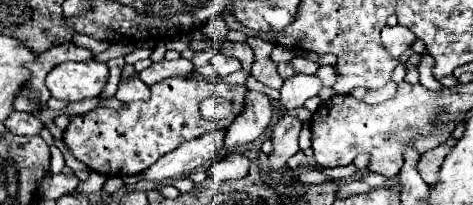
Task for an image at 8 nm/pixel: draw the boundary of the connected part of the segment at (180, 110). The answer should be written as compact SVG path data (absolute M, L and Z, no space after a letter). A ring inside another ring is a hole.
M168 78L154 86L150 86L150 100L128 102L122 110L112 108L96 108L88 114L70 118L68 128L64 130L64 142L72 150L72 154L104 176L134 176L142 174L150 168L160 156L176 150L182 142L194 140L210 130L228 128L246 106L248 88L242 84L224 84L224 82L196 82L186 78ZM214 98L230 98L232 110L222 122L206 122L200 114L202 100Z

